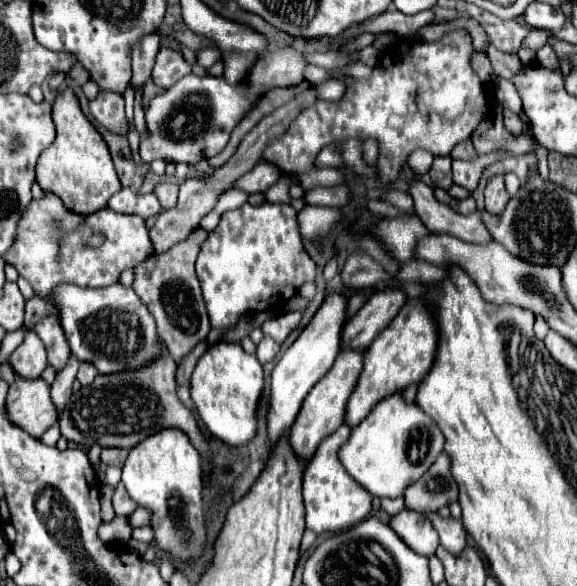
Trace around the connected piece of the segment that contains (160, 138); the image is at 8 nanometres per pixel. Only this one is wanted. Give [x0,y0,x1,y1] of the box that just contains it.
[140,48,306,164]

